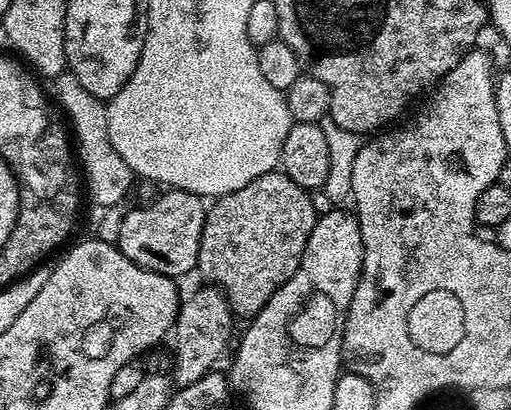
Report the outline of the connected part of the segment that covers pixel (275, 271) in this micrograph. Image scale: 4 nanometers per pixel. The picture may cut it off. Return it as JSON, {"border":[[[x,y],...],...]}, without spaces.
{"border":[[[274,170],[247,182],[243,190],[235,190],[226,196],[216,197],[208,205],[205,213],[205,225],[199,242],[196,271],[201,272],[202,281],[212,287],[221,289],[227,302],[233,308],[234,317],[252,318],[259,310],[299,270],[303,250],[307,246],[307,238],[315,226],[319,208],[313,205],[313,200],[306,189],[299,187],[291,178],[280,170]]]}

